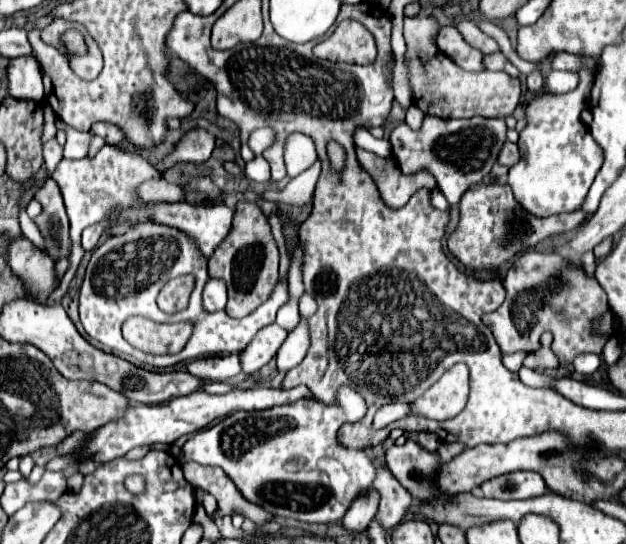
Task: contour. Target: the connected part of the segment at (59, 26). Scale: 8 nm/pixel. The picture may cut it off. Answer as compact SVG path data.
M56 19L53 21L48 27L41 31L42 40L45 43L58 46L58 50L64 54L68 55L68 49L64 47L64 43L62 43L62 35L69 29L80 28L80 24L71 23L64 19Z

